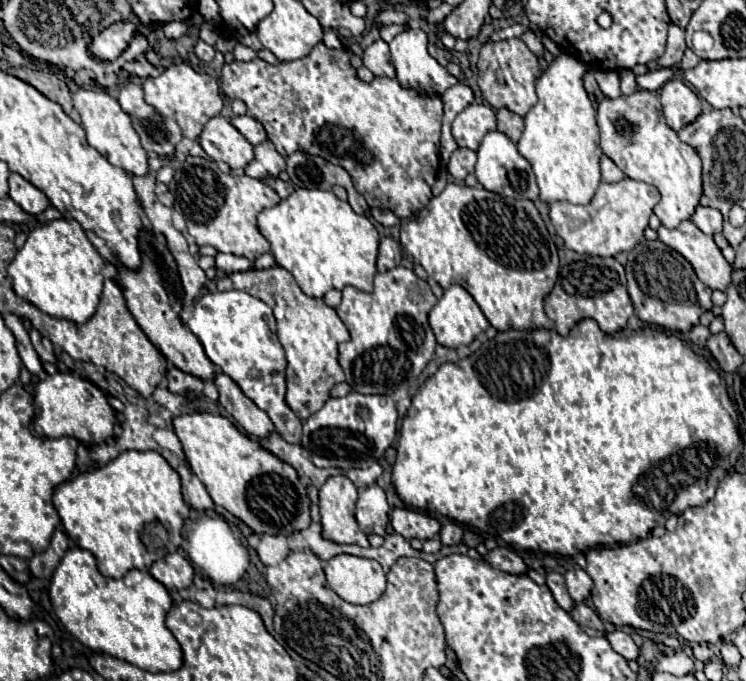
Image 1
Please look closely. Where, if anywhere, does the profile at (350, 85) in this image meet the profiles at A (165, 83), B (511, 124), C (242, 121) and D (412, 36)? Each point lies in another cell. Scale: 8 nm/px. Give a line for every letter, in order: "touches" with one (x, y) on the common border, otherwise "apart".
A: touches (221, 90)
B: apart
C: touches (258, 121)
D: touches (408, 86)

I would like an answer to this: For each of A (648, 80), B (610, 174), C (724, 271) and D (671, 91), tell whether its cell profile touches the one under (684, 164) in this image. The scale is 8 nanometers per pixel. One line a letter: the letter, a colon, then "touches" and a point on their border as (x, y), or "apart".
A: touches (648, 90)
B: touches (615, 164)
C: touches (677, 226)
D: touches (664, 115)

